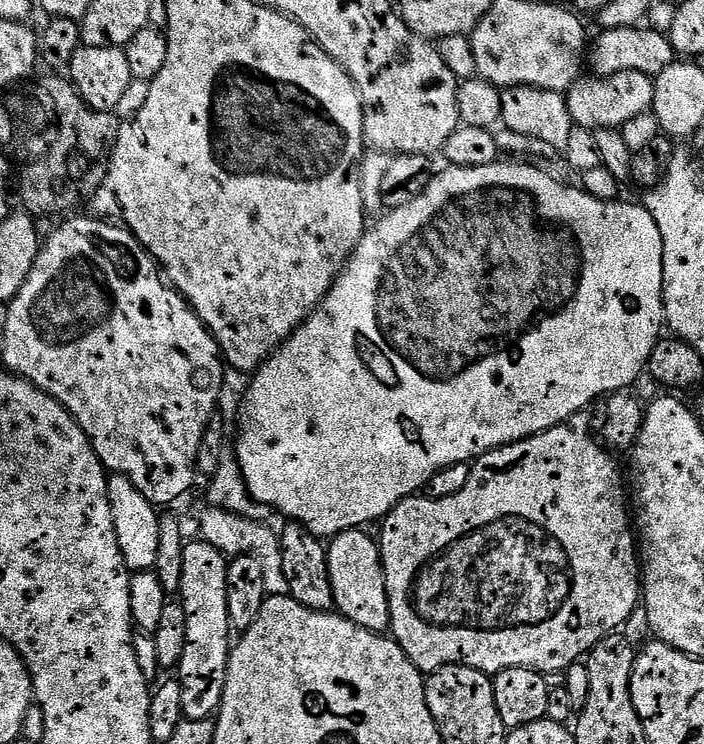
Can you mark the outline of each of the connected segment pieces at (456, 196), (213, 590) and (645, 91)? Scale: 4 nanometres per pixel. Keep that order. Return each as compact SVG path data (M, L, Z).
M497 162L473 168L444 166L441 172L439 169L430 186L414 202L387 209L385 216L365 231L344 271L324 295L324 302L249 379L253 380L240 404L240 437L234 440L249 495L321 538L360 530L368 526L364 524L383 521L403 500L427 489L428 480L443 468L475 461L503 444L524 440L562 424L571 416L583 413L584 407L599 396L604 398L631 389L631 384L645 375L650 354L662 338L660 331L666 328L664 239L647 208L636 204L599 200L580 188L555 180L532 164Z
M199 538L189 539L184 545L178 593L179 603L186 610L186 650L182 650L178 669L184 720L212 720L220 710L228 673L228 656L234 643L233 637L228 637L234 632L227 608L229 561L219 548Z
M640 72L618 73L612 77L584 74L568 88L566 99L573 125L591 130L621 129L626 122L630 122L630 118L638 118L638 114L652 111L654 80Z

